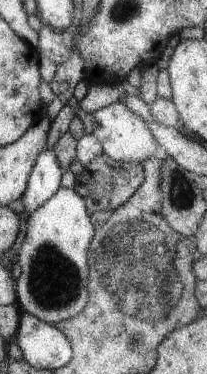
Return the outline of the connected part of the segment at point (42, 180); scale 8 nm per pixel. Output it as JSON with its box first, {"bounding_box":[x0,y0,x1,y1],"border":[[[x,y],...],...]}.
{"bounding_box":[21,145,63,218],"border":[[[47,145],[37,157],[28,178],[25,194],[21,197],[22,207],[28,218],[60,189],[63,173],[53,149]]]}

